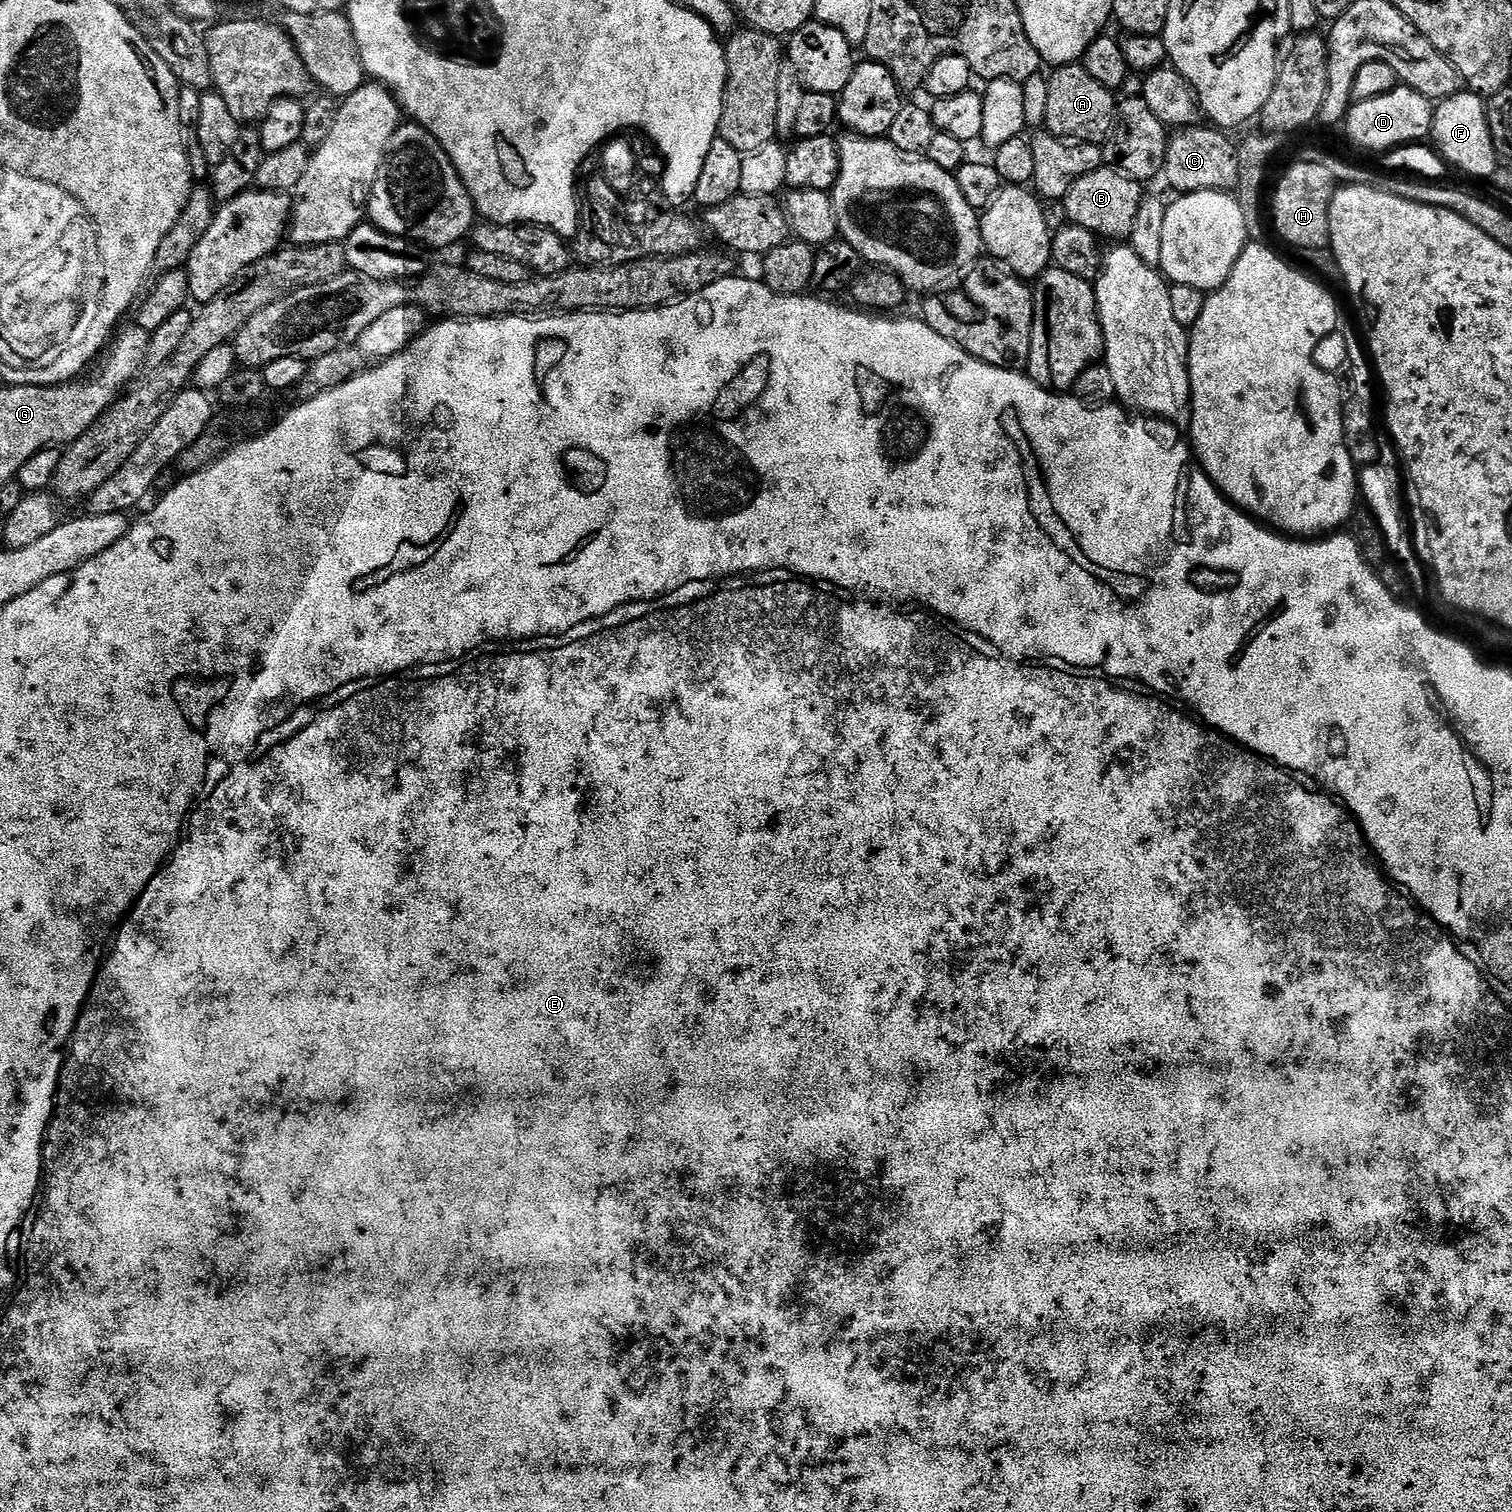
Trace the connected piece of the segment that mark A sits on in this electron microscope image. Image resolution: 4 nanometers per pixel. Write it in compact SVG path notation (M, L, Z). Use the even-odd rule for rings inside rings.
M1079 63L1057 67L1048 80L1050 99L1046 101L1044 124L1053 136L1069 142L1103 145L1113 135L1114 121L1118 116L1118 100L1113 89L1094 82Z

